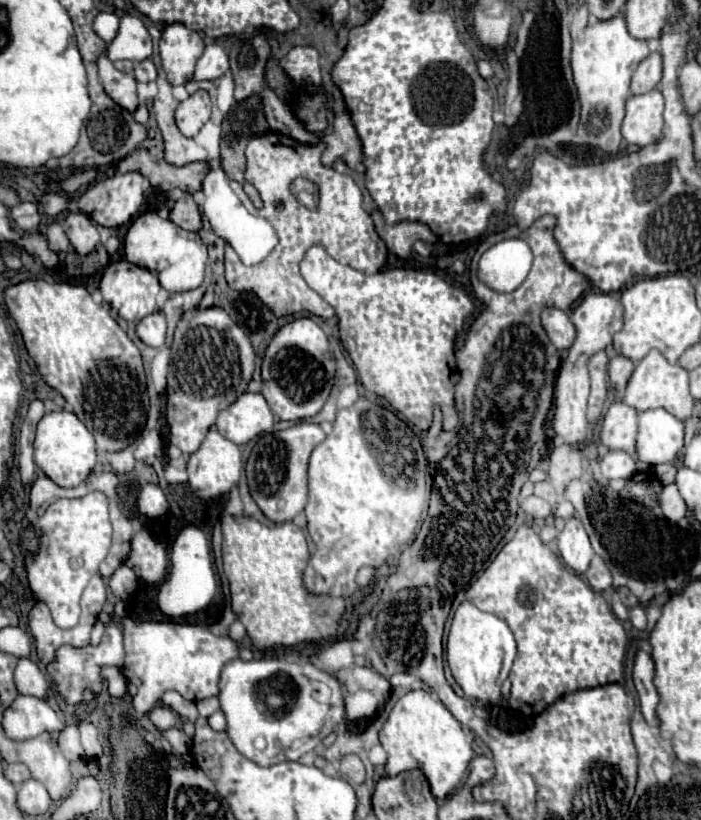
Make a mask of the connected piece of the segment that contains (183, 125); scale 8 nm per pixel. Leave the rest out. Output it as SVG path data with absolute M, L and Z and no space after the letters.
M197 91L175 111L175 121L185 137L195 137L211 117L211 99L207 91Z

